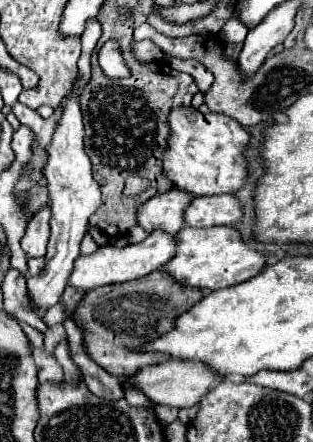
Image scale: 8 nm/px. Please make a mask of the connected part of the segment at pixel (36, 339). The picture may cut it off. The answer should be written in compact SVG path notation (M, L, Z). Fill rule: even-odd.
M18 321L18 323L20 323L20 327L26 331L26 337L28 337L30 345L32 345L34 349L44 349L44 333L38 331L38 329L34 329L34 327L30 327L30 325L24 323L24 321Z

